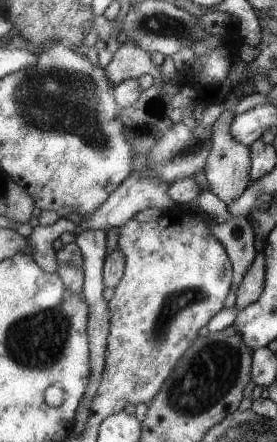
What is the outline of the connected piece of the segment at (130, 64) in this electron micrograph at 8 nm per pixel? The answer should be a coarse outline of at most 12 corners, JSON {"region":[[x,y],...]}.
{"region":[[123,39],[104,68],[112,86],[124,79],[152,75],[162,79],[162,66],[150,54]]}

